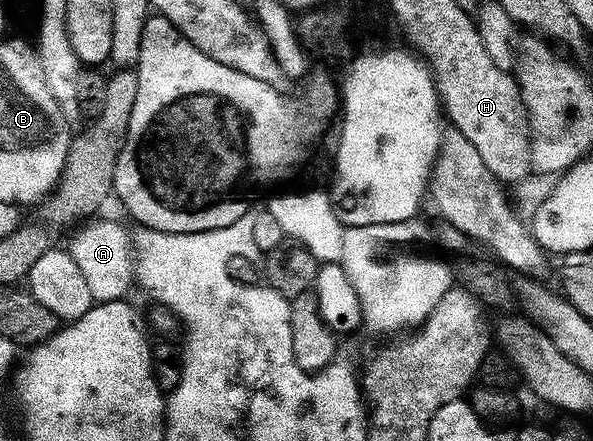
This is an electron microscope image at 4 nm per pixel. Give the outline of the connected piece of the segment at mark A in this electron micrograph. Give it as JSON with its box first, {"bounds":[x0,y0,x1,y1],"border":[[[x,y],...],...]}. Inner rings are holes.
{"bounds":[70,219,134,303],"border":[[[100,219],[87,222],[75,232],[70,253],[90,285],[90,293],[96,303],[109,303],[127,296],[128,286],[134,283],[134,247],[130,242],[130,231],[112,219]],[[96,222],[97,223],[92,223]],[[81,230],[81,231],[80,231]],[[80,231],[80,232],[79,232]]]}

